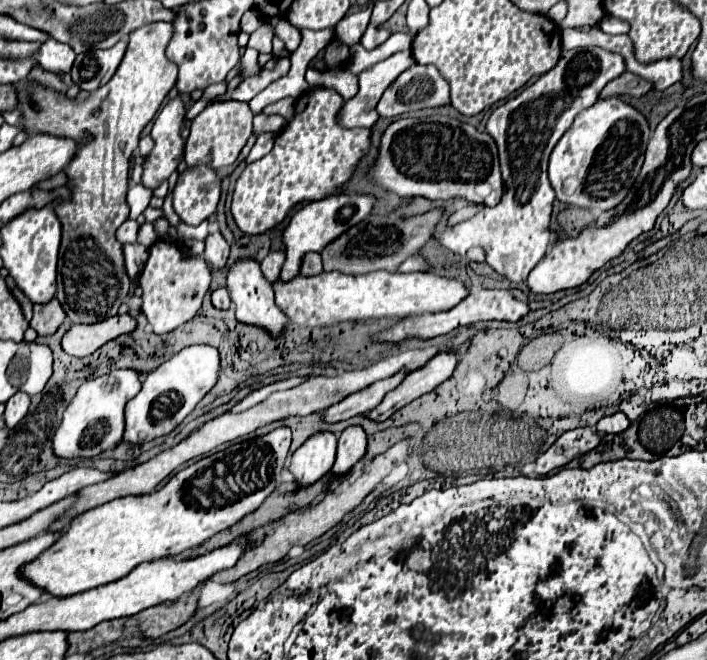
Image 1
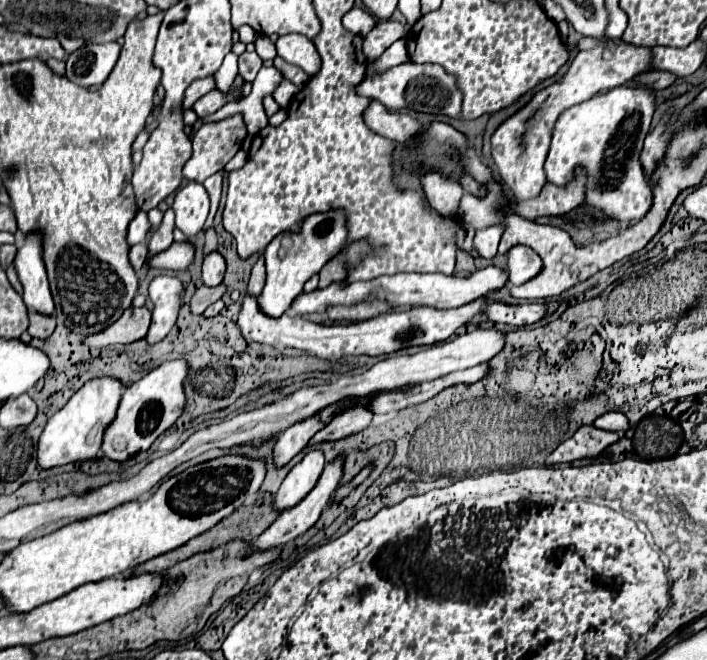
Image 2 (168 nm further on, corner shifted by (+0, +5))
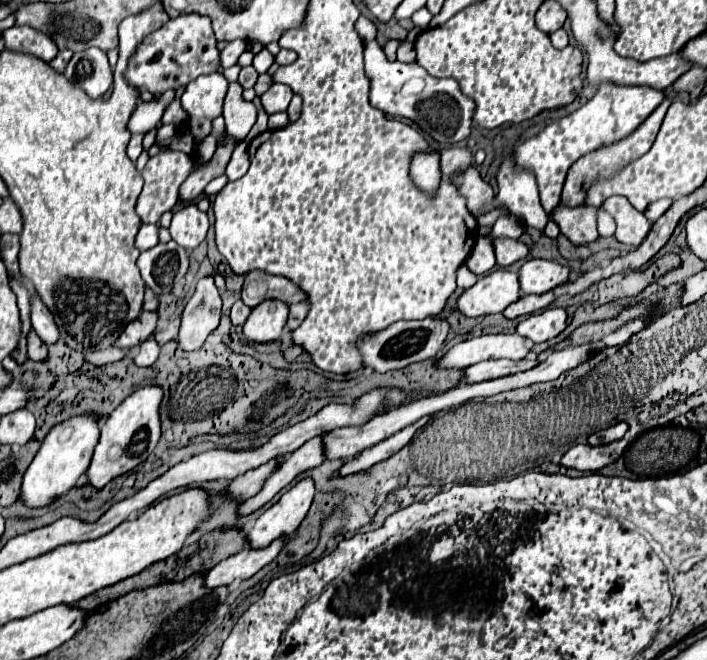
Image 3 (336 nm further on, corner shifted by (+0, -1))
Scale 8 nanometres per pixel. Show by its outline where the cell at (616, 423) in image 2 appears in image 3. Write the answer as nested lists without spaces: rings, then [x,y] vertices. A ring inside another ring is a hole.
[[[616,423],[614,427],[608,427],[608,429],[604,429],[604,431],[598,431],[598,433],[590,435],[590,437],[588,437],[588,443],[590,443],[592,447],[604,445],[604,443],[612,443],[612,441],[622,439],[626,431],[628,431],[628,425],[626,425],[626,423]]]

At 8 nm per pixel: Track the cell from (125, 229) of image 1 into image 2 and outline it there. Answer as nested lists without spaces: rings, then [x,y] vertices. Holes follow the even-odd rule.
[[[138,211],[136,217],[134,217],[134,219],[130,221],[130,225],[128,225],[128,235],[126,235],[128,245],[142,243],[142,241],[144,241],[144,235],[146,235],[146,231],[148,231],[148,227],[150,227],[150,223],[148,223],[146,213],[144,213],[144,211]]]

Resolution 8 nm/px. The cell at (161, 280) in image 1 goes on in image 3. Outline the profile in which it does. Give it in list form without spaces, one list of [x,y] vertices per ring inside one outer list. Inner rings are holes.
[[[150,337],[148,341],[144,341],[134,357],[134,363],[138,367],[150,367],[156,359],[158,359],[158,353],[160,353],[160,347],[154,343],[154,339]]]

